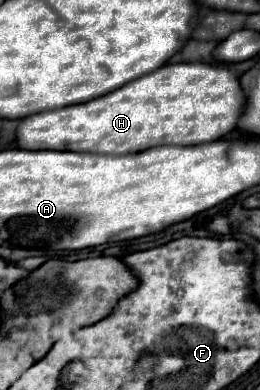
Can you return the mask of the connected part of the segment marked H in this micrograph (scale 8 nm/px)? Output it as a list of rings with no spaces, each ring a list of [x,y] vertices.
[[[174,63],[142,75],[88,103],[30,115],[18,123],[20,149],[60,149],[100,155],[140,153],[158,145],[200,145],[230,133],[242,113],[244,95],[234,71],[220,65]]]

